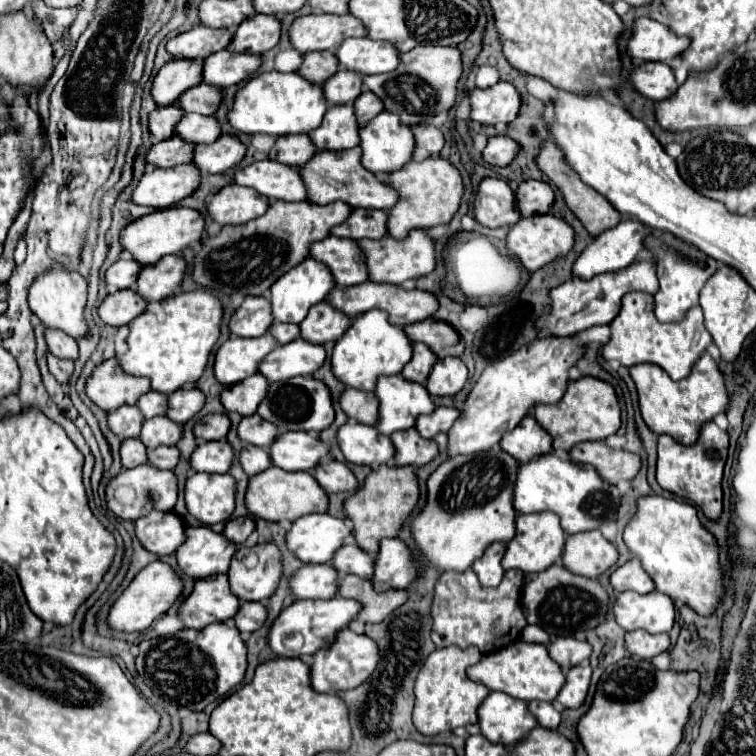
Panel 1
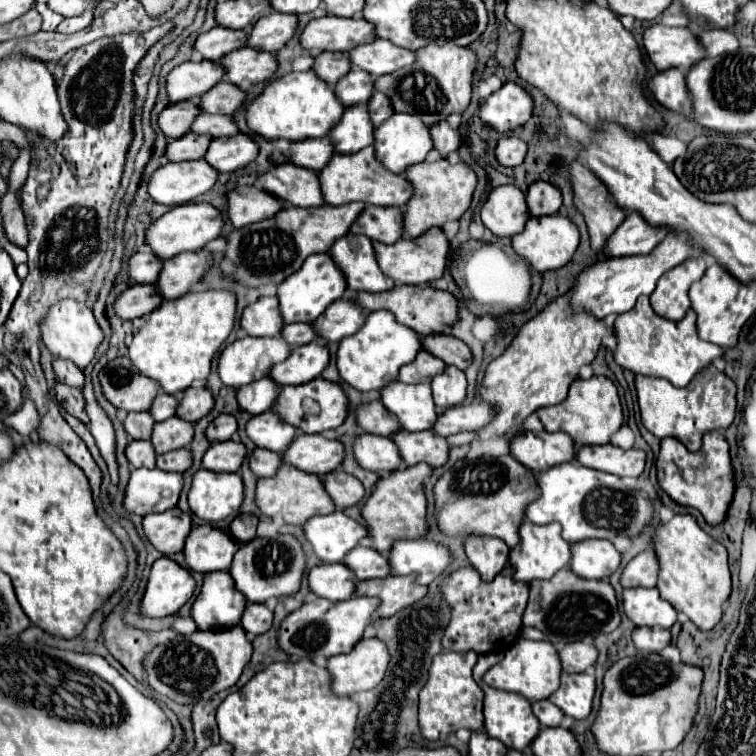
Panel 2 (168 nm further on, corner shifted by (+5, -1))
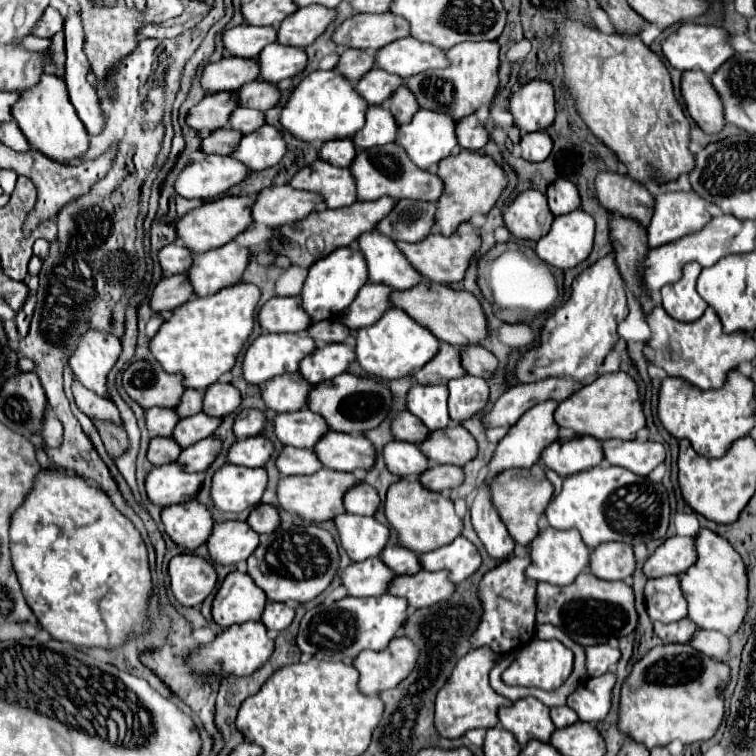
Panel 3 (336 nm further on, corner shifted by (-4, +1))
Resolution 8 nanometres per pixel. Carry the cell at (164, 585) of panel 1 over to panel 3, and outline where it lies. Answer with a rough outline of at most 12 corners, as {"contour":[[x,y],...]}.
{"contour":[[189,553],[171,559],[175,599],[203,603],[217,585],[215,565]]}

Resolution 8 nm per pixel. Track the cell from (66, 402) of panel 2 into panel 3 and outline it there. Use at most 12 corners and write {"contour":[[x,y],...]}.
{"contour":[[95,421],[109,457],[117,459],[129,449],[127,433],[119,425]]}

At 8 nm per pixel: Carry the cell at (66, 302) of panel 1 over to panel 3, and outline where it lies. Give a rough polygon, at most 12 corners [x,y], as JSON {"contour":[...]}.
{"contour":[[89,329],[69,359],[75,379],[107,393],[121,341]]}

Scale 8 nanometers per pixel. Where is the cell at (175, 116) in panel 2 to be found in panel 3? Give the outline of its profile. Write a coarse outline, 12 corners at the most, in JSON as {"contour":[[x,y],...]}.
{"contour":[[237,91],[209,93],[189,109],[187,123],[215,131],[239,107]]}

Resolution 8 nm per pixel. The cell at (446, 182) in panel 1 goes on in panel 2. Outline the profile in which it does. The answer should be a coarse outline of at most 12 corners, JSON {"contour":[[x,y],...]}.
{"contour":[[446,159],[404,171],[404,237],[456,221],[476,173]]}

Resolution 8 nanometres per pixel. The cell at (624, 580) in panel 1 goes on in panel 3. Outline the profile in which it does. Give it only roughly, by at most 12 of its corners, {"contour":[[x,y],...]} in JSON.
{"contour":[[675,535],[655,549],[649,579],[679,575],[697,561],[695,539]]}

